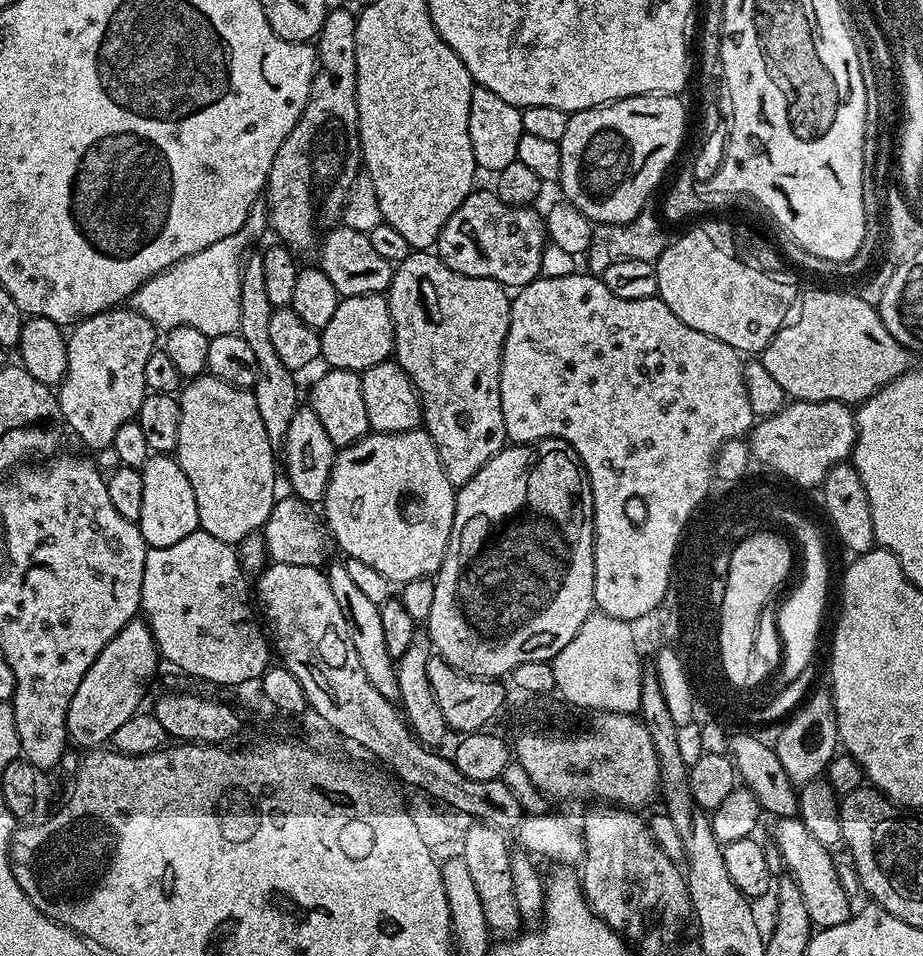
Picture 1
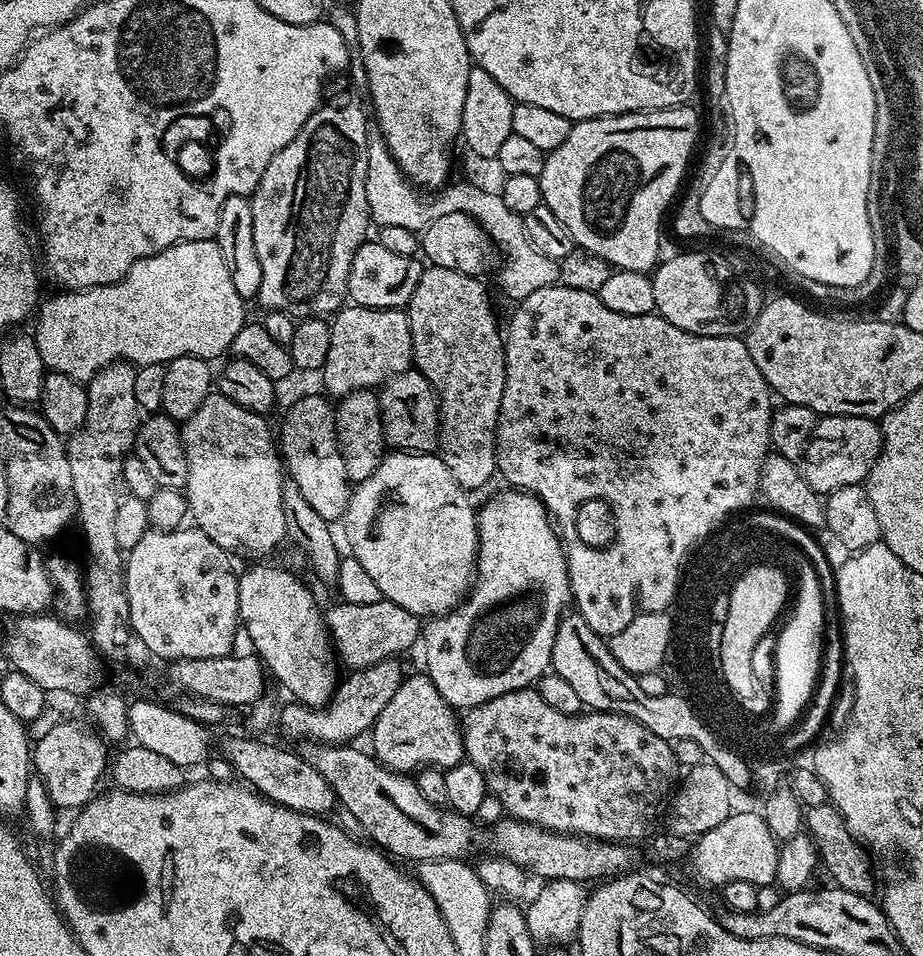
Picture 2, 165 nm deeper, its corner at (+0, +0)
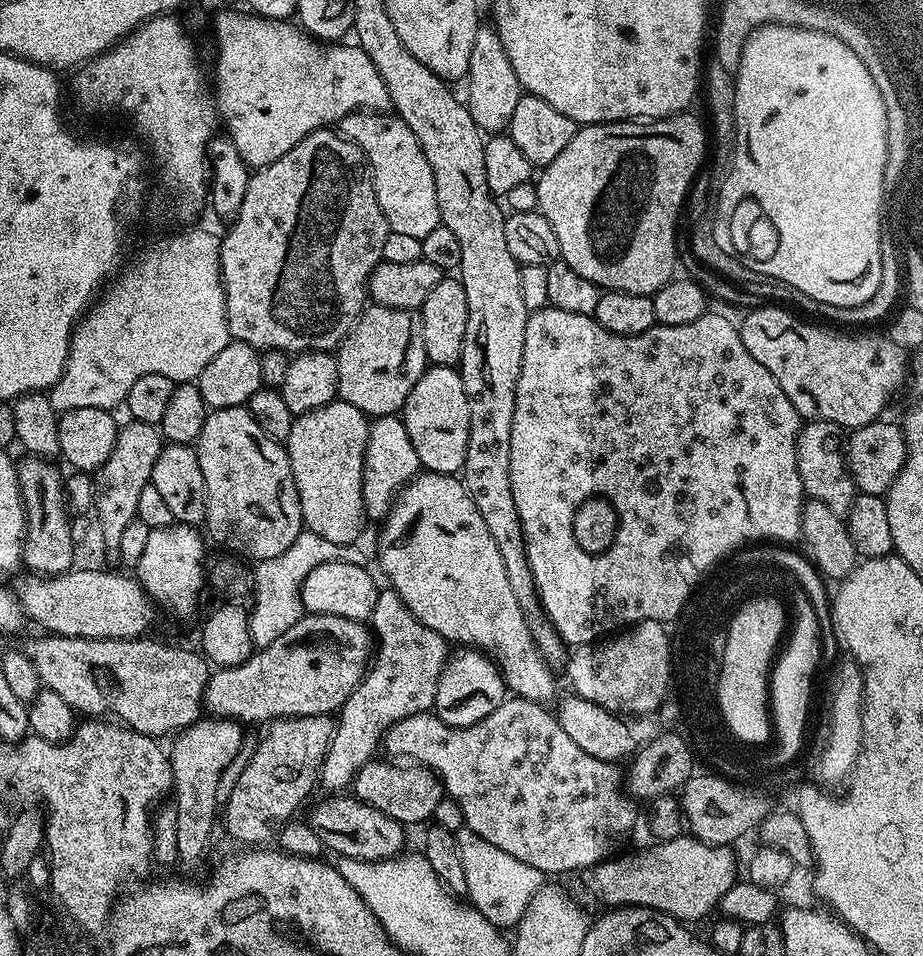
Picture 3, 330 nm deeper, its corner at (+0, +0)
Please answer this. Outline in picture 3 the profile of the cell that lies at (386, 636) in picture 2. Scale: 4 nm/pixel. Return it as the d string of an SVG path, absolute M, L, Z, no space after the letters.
M305 614L286 630L286 634L282 634L282 638L253 651L252 656L240 665L217 667L204 687L203 707L207 711L209 708L213 717L245 725L256 724L259 720L283 720L289 716L328 716L343 708L352 691L360 685L373 648L374 637L367 623L326 614Z

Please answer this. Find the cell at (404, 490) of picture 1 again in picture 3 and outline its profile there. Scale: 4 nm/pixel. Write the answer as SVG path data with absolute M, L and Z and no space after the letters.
M421 471L399 493L384 526L380 532L380 545L376 548L380 555L380 568L388 575L387 583L399 593L410 611L453 645L482 650L500 669L504 687L512 696L521 696L543 705L554 699L557 673L545 662L544 655L534 642L529 617L524 617L525 605L518 602L510 586L502 554L494 538L490 538L490 530L486 530L486 522L482 514L478 514L478 506L474 506L465 490L463 479L442 472Z

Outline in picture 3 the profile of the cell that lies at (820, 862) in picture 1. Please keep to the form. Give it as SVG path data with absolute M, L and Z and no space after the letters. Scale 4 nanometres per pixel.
M688 834L653 843L653 848L629 860L605 859L587 869L588 888L605 909L656 908L681 922L689 922L707 908L715 909L720 899L737 883L736 856L733 849L707 844Z

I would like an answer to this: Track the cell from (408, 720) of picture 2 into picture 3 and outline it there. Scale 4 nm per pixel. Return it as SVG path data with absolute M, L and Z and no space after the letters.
M373 758L367 764L363 764L350 785L351 795L382 810L382 814L394 818L405 826L420 824L423 820L431 821L436 815L438 802L446 796L440 777L428 768L401 766L396 762L388 763L392 764L383 764L379 758Z

